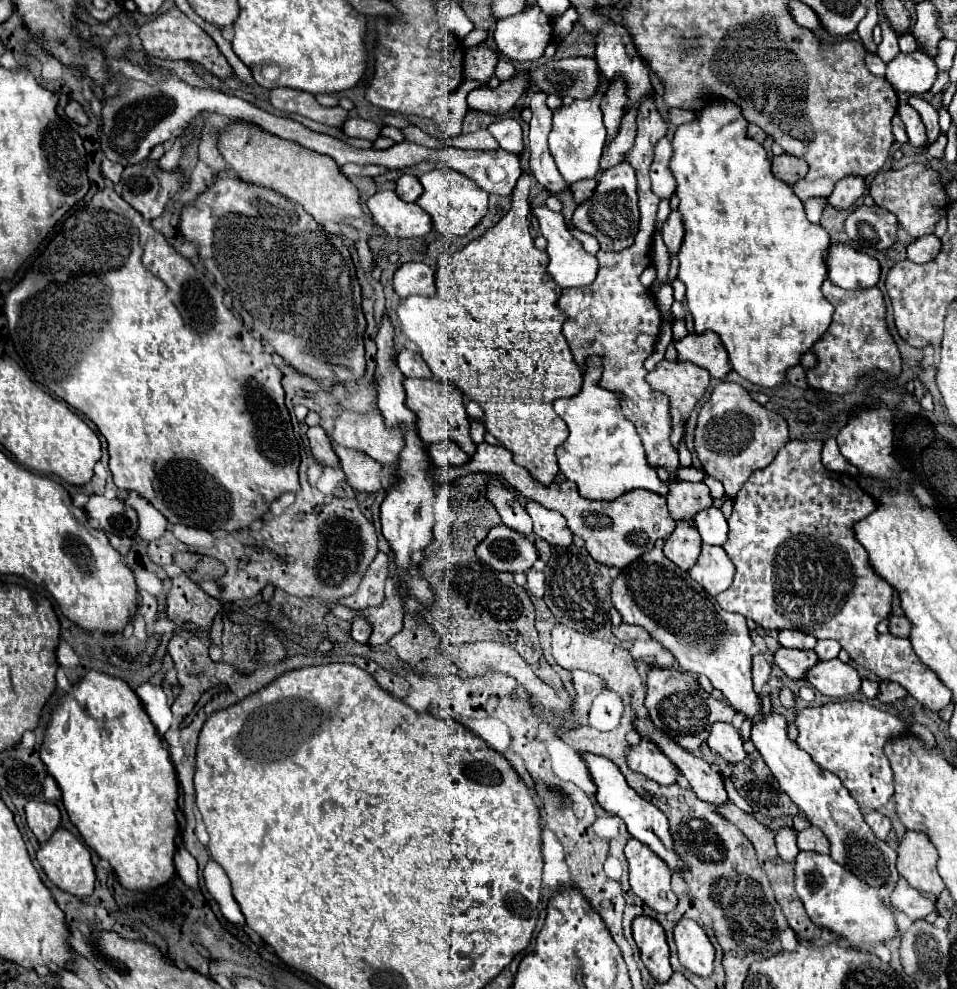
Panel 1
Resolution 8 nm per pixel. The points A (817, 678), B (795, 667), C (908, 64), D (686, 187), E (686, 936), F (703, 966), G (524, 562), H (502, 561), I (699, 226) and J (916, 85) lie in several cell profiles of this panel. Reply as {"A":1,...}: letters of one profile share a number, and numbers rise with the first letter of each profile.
{"A":1,"B":2,"C":3,"D":4,"E":5,"F":5,"G":6,"H":6,"I":4,"J":3}

